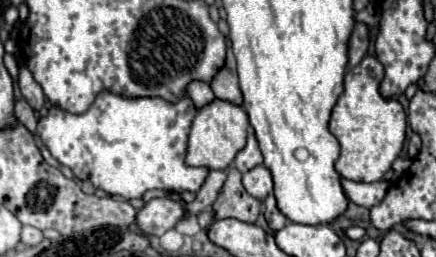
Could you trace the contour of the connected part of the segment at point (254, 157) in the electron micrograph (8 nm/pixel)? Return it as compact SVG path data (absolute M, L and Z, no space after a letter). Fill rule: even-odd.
M248 129L248 143L246 143L246 147L236 155L234 167L236 167L240 173L246 173L246 171L250 171L250 169L256 167L256 165L262 165L262 153L260 153L260 147L258 147L258 141L256 141L254 131Z

